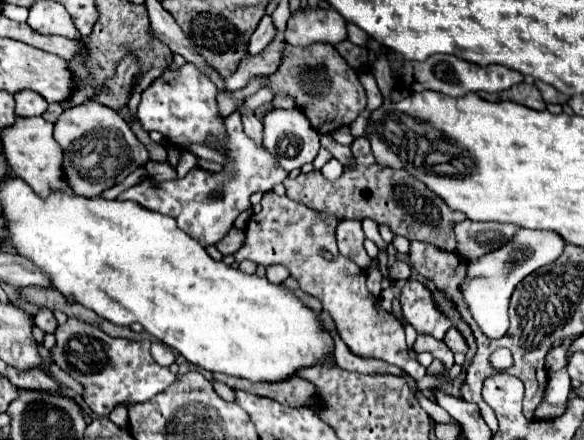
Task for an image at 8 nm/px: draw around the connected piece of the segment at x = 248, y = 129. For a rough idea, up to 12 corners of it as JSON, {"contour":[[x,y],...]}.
{"contour":[[242,104],[244,132],[262,146],[262,122]]}

